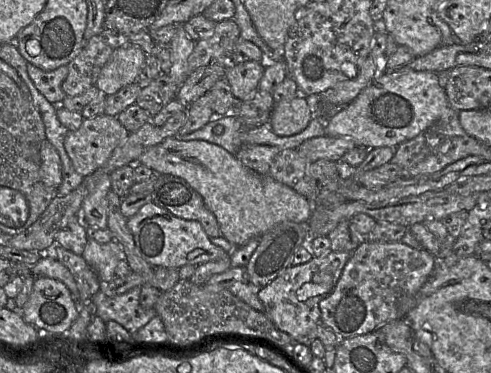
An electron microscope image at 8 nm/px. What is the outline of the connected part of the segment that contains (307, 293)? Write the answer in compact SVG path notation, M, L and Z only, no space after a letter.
M330 251L313 257L310 261L289 266L282 274L261 288L258 297L264 306L264 313L276 327L289 334L294 342L310 343L317 338L317 324L321 320L319 303L336 286L352 252Z

